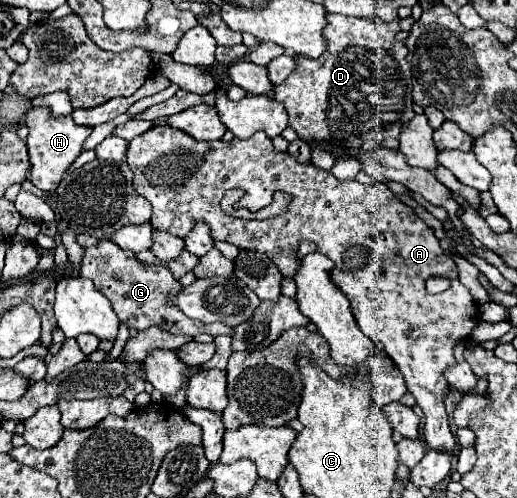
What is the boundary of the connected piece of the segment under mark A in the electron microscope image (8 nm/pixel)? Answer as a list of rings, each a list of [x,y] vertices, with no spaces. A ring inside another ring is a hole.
[[[160,123],[128,143],[126,163],[134,173],[134,189],[152,205],[150,223],[154,229],[184,237],[186,233],[190,233],[194,221],[206,221],[216,241],[228,241],[238,249],[254,249],[266,253],[268,259],[272,259],[286,277],[294,277],[294,273],[300,269],[300,261],[296,259],[298,243],[302,239],[316,243],[318,251],[334,261],[332,281],[350,299],[352,315],[356,317],[360,331],[376,345],[382,345],[406,377],[408,391],[416,397],[416,405],[420,405],[426,415],[424,439],[428,449],[454,455],[456,439],[450,431],[448,415],[442,403],[446,395],[446,379],[442,377],[442,371],[454,365],[454,345],[466,339],[474,329],[478,321],[478,305],[472,299],[470,291],[458,281],[458,267],[454,259],[440,249],[440,243],[434,237],[432,229],[408,205],[400,203],[386,185],[360,185],[358,181],[340,181],[330,171],[324,171],[312,163],[298,163],[290,153],[278,153],[272,147],[270,137],[262,131],[254,133],[248,139],[234,137],[230,143],[196,141],[188,133]],[[234,187],[244,189],[250,199],[262,203],[256,207],[264,207],[266,203],[270,203],[274,191],[290,193],[292,201],[288,205],[288,211],[282,215],[268,217],[264,221],[244,221],[224,215],[224,211],[220,209],[222,195]],[[434,275],[448,277],[452,281],[450,289],[440,295],[428,295],[424,283]]]

